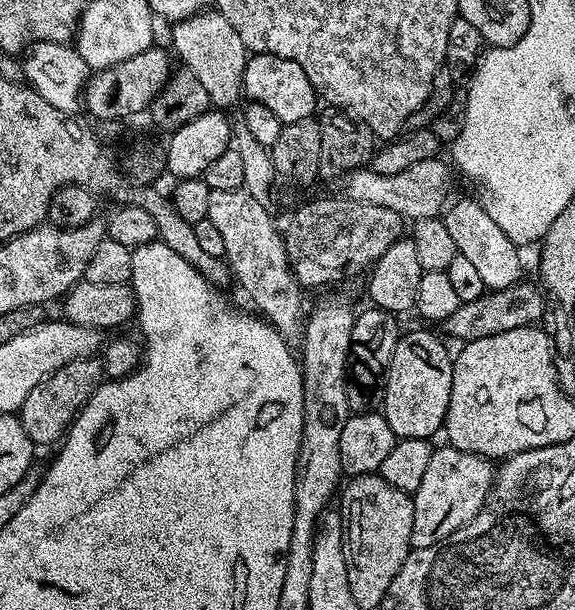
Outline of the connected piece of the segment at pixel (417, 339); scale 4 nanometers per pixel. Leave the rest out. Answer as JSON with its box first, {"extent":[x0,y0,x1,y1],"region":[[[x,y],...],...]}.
{"extent":[380,329,454,439],"region":[[[414,329],[411,333],[403,332],[399,336],[398,342],[396,343],[396,351],[392,351],[392,363],[388,367],[386,372],[386,394],[384,395],[384,403],[380,410],[383,417],[386,418],[388,427],[392,427],[395,438],[401,439],[407,437],[408,439],[430,439],[433,438],[433,433],[443,428],[446,423],[446,412],[448,411],[448,399],[452,395],[452,371],[454,370],[454,357],[452,353],[446,350],[446,345],[437,337],[434,333],[429,333],[426,329]]]}

